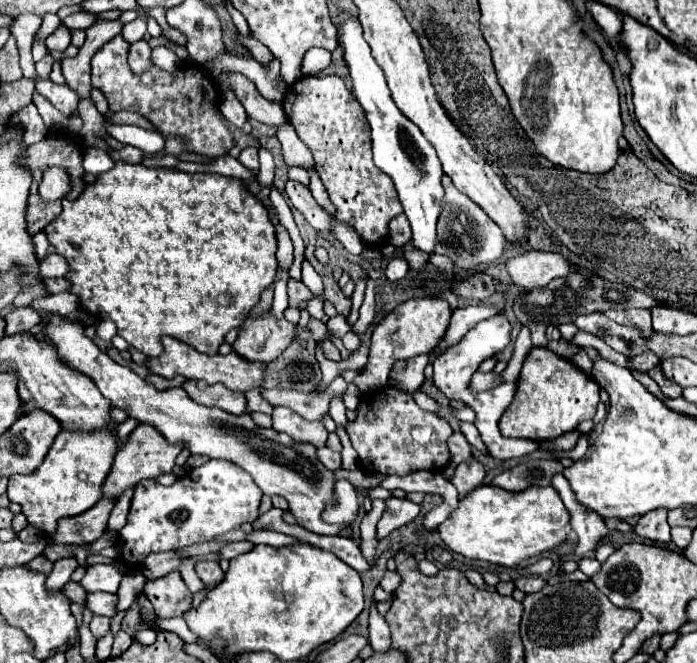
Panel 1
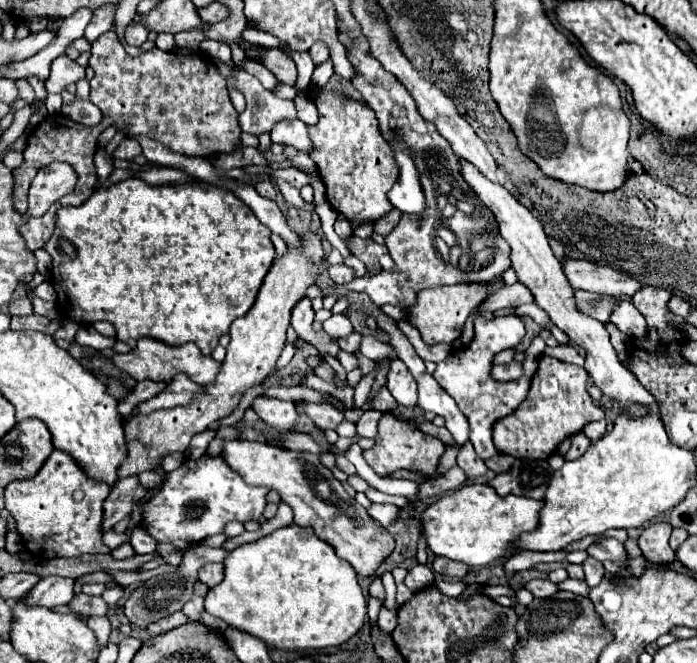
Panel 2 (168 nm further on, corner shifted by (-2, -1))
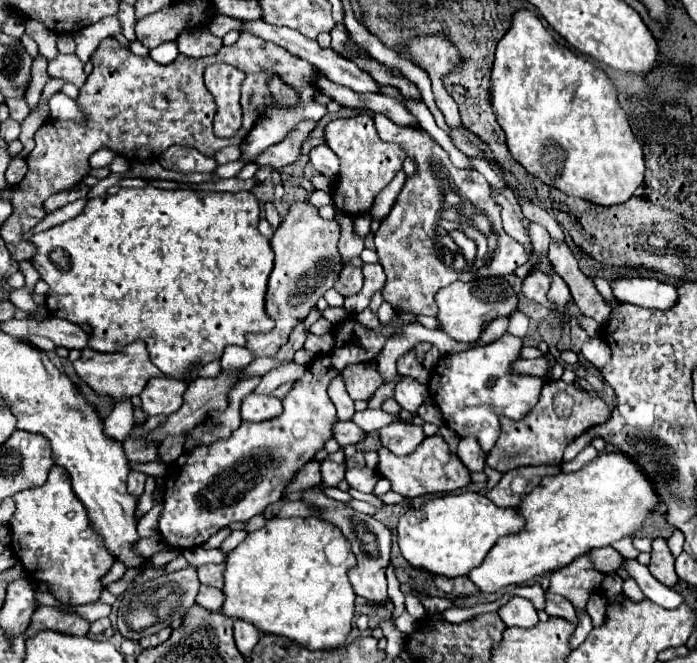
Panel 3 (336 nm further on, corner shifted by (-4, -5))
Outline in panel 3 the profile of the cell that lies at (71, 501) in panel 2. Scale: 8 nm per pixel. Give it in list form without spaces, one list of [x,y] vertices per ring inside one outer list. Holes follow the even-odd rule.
[[[53,466],[49,478],[39,488],[17,492],[15,514],[11,516],[11,550],[23,562],[29,578],[51,584],[51,592],[67,604],[97,602],[101,576],[105,576],[115,562],[111,552],[103,546],[99,532],[91,526],[87,508],[71,488],[69,472],[63,466]]]

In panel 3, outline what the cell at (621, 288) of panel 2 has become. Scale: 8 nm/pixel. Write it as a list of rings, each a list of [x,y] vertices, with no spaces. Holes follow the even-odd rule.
[[[617,278],[611,280],[611,288],[619,302],[631,302],[643,308],[669,310],[677,302],[677,288],[653,278]]]

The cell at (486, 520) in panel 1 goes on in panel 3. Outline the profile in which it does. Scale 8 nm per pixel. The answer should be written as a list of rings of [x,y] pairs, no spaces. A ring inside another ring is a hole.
[[[461,492],[433,498],[419,510],[407,510],[399,518],[397,540],[401,554],[409,564],[429,570],[431,574],[453,578],[479,566],[501,536],[519,532],[523,524],[525,522],[517,508],[499,508],[487,496],[477,492]]]

